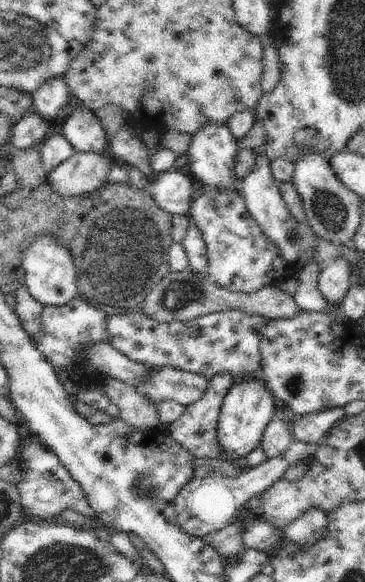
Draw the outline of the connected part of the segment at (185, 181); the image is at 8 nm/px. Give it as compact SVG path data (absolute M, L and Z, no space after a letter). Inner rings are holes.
M132 168L129 173L128 185L150 194L150 198L171 216L189 215L193 200L197 195L194 178L183 174L180 170L170 168L150 180L140 168Z

